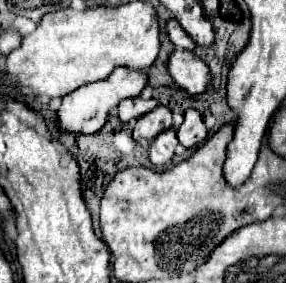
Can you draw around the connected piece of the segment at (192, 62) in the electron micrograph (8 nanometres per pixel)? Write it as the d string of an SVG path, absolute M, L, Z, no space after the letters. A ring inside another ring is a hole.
M176 49L170 55L168 69L174 81L190 95L200 95L212 87L212 75L208 65L194 53L184 53Z

